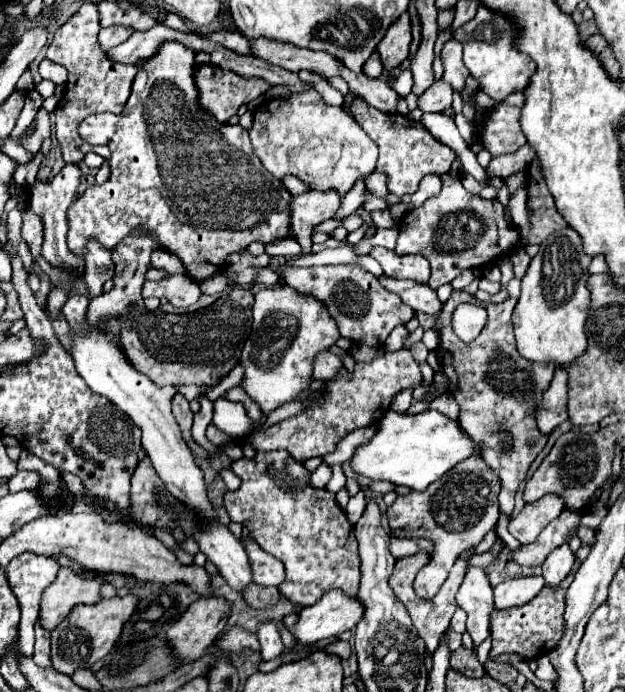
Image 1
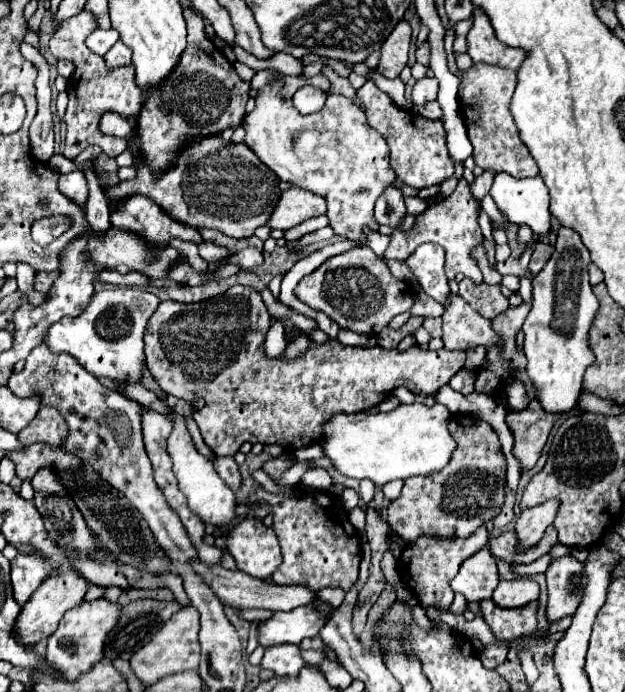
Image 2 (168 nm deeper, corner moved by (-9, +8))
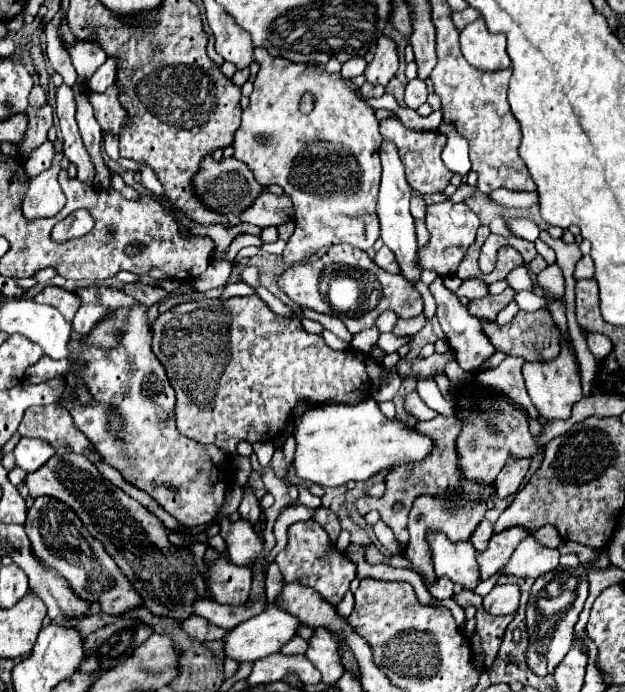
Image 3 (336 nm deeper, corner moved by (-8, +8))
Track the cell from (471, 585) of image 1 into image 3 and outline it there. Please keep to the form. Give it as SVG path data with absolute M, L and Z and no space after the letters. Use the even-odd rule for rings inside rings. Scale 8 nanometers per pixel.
M427 531L425 539L431 547L433 567L437 575L447 575L453 583L473 589L479 583L479 565L475 563L475 547L469 541L453 543L441 531Z

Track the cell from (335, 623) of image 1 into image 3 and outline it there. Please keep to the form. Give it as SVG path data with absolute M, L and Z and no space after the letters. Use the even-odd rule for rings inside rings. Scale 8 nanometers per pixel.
M269 605L267 611L263 611L261 615L257 617L251 617L249 621L237 625L235 629L231 629L225 637L223 637L223 653L227 659L235 659L235 661L257 661L257 659L263 659L267 655L273 655L273 653L279 653L279 649L289 641L293 639L295 631L297 631L297 625L299 625L299 619L289 615L287 611L279 611L279 607L275 605Z

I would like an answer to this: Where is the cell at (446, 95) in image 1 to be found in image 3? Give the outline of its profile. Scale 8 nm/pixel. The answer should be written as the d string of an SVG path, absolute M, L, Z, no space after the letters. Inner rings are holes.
M413 79L405 87L405 105L419 109L427 101L427 85L421 79Z

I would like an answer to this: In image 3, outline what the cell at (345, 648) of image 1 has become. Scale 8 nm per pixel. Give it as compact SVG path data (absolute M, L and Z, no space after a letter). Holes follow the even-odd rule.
M295 635L289 643L285 643L281 647L281 653L285 653L285 655L301 655L301 653L305 653L305 649L307 649L307 641L301 639L299 635Z

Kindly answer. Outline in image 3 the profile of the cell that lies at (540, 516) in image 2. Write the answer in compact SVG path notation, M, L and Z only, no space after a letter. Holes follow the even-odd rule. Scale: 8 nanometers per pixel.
M513 527L507 529L507 531L501 531L499 535L493 535L493 539L487 545L487 549L477 555L477 563L479 563L479 571L481 571L481 581L485 581L491 575L495 575L511 559L515 547L527 535L529 535L527 531L513 529Z

